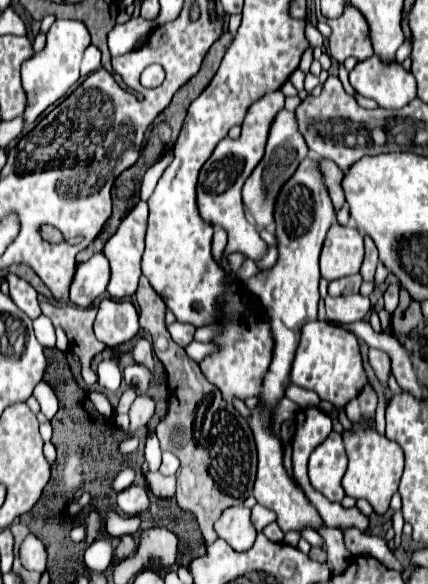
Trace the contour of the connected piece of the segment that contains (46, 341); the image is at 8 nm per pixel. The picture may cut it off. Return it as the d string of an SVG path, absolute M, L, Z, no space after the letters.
M40 316L38 320L34 320L34 332L36 338L44 348L54 348L56 343L55 328L50 322L50 318Z

